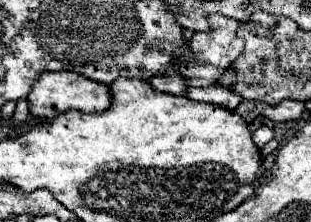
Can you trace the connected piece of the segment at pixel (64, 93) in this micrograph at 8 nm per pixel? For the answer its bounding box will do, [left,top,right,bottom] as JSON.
[26,71,110,119]

